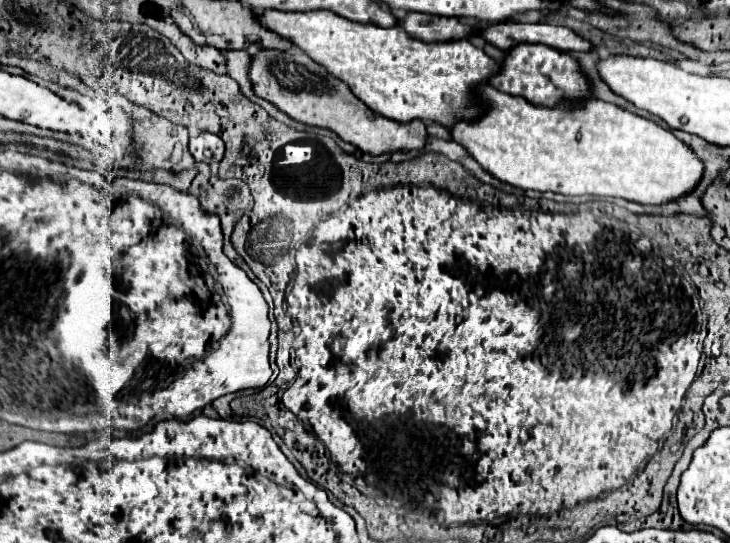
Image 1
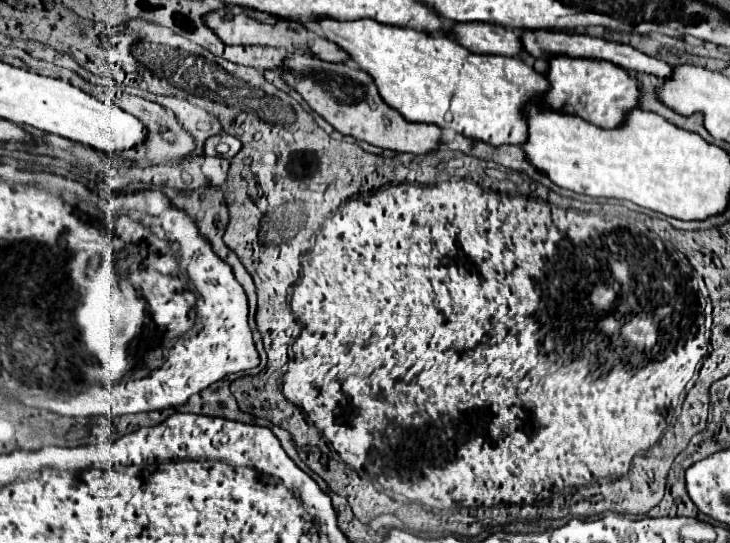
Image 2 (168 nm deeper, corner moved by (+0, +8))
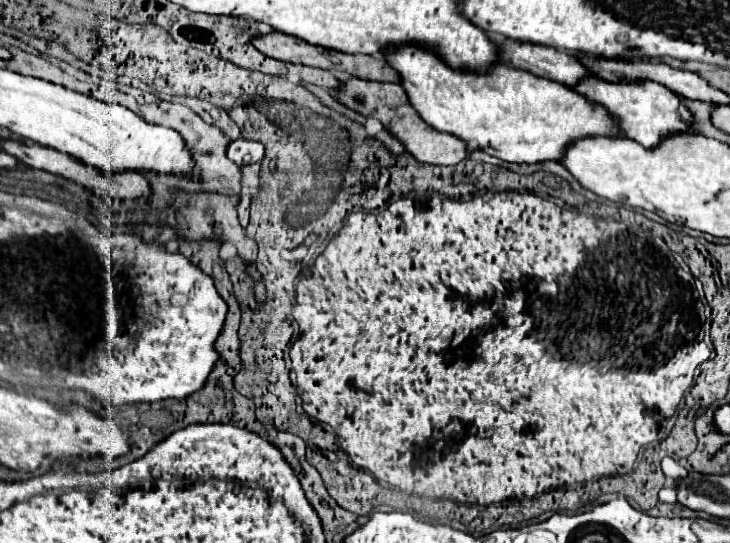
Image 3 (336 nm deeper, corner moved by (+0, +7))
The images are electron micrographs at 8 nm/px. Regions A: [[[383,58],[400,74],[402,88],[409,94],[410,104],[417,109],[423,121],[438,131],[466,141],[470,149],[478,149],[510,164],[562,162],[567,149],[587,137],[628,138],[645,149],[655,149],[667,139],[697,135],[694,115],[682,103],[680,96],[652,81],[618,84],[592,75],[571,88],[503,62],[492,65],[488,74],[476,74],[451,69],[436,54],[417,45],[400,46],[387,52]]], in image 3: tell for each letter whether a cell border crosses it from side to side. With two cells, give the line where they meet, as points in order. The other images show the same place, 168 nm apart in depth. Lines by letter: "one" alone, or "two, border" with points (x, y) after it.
A: two, border (572, 88), (583, 93), (594, 102), (602, 104), (619, 121), (619, 126), (625, 137)

